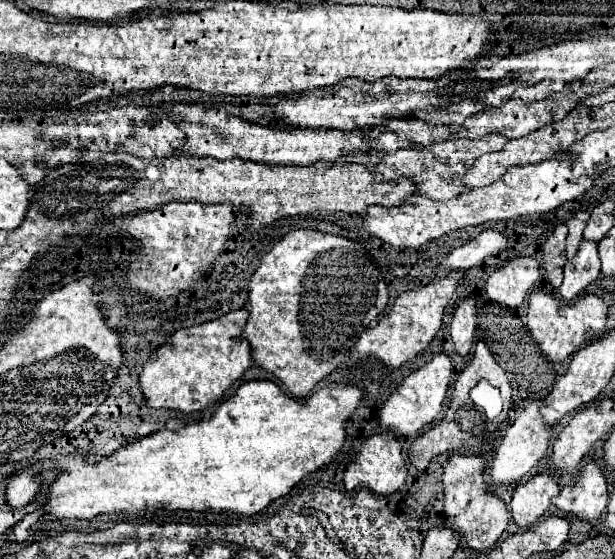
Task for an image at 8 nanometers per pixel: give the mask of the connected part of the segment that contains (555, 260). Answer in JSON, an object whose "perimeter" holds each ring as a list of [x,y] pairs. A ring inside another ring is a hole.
{"perimeter":[[[560,223],[554,233],[546,239],[546,243],[542,245],[542,253],[544,253],[544,271],[546,271],[546,279],[548,283],[558,289],[562,283],[562,267],[566,263],[566,255],[564,255],[564,243],[566,243],[566,235],[568,235],[568,227],[564,223]]]}

